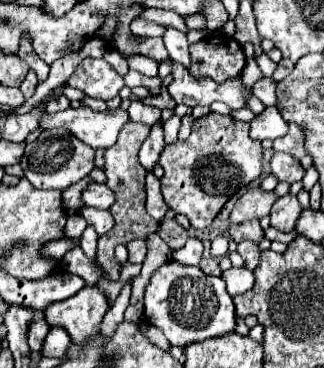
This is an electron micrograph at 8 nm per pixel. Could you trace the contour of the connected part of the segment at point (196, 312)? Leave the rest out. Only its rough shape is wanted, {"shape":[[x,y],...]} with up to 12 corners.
{"shape":[[167,261],[145,289],[145,319],[171,345],[235,329],[221,277]]}

